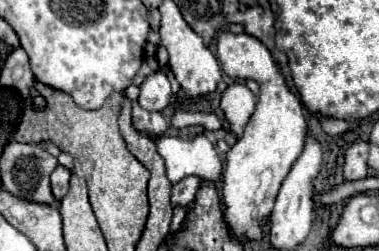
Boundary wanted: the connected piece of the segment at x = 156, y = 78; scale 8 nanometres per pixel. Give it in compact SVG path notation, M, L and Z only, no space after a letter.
M157 70L141 84L139 104L149 112L161 112L169 104L169 100L171 100L171 84L167 76L161 70Z

